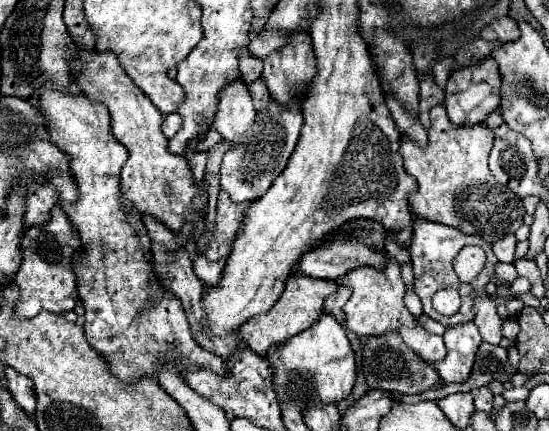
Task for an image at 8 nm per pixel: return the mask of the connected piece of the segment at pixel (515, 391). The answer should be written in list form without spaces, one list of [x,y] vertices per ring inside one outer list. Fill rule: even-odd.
[[[514,387],[512,389],[505,390],[502,393],[502,396],[507,402],[526,401],[529,393],[530,390],[525,387]]]

